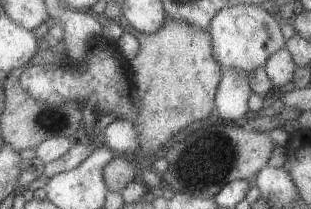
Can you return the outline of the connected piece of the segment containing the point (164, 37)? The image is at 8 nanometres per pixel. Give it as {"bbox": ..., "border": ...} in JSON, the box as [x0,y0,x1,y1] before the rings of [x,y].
{"bbox":[102,18,221,191],"border":[[[165,18],[157,32],[150,35],[138,32],[135,36],[139,50],[137,56],[127,62],[127,68],[136,90],[136,117],[132,125],[137,133],[137,146],[132,153],[116,154],[103,167],[102,177],[108,191],[123,190],[129,182],[137,178],[141,172],[139,168],[147,163],[146,159],[155,154],[159,148],[163,148],[163,144],[170,140],[173,134],[191,124],[193,120],[205,120],[211,112],[214,112],[213,98],[221,78],[221,67],[214,61],[208,31],[193,28],[179,19]]]}

